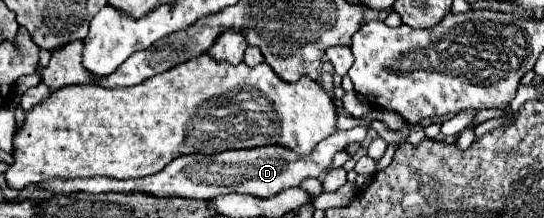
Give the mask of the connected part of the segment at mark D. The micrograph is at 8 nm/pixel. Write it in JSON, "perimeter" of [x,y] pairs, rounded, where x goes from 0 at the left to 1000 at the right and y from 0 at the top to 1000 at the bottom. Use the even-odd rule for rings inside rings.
{"perimeter":[[[653,578],[645,596],[623,596],[619,615],[597,633],[583,688],[572,716],[550,716],[535,688],[524,688],[520,670],[480,670],[480,679],[458,679],[458,688],[421,688],[406,706],[344,706],[322,725],[314,752],[307,752],[296,789],[252,826],[208,826],[208,817],[142,817],[131,835],[90,835],[90,853],[53,853],[53,872],[42,872],[42,899],[64,881],[64,872],[94,872],[101,890],[131,890],[131,881],[270,881],[270,890],[325,890],[333,908],[358,908],[358,917],[388,917],[406,890],[458,890],[469,908],[498,908],[502,890],[513,890],[517,872],[550,853],[553,826],[575,807],[586,817],[597,780],[605,780],[605,752],[612,716],[631,688],[642,651],[667,651],[675,624],[678,578]]]}

